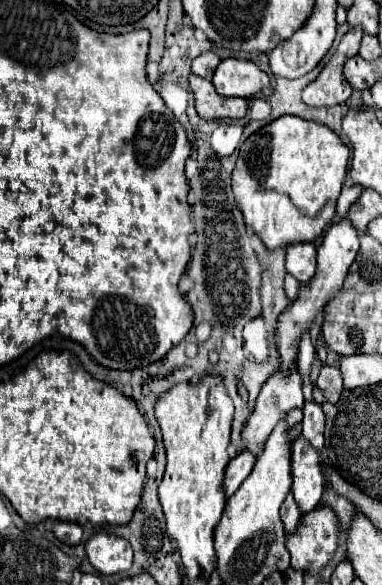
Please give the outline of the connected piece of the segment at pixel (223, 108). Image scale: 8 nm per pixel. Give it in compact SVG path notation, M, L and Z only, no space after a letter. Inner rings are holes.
M191 74L189 76L189 84L191 84L191 90L195 94L195 108L197 108L197 114L203 118L203 120L221 120L221 118L245 118L247 114L247 100L245 98L221 98L215 90L213 90L213 84L201 76L195 76Z

